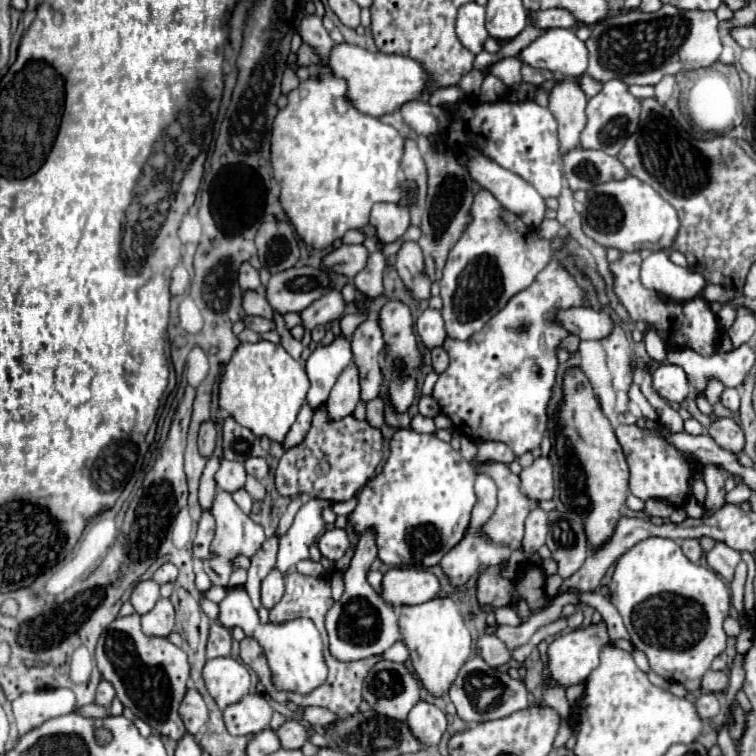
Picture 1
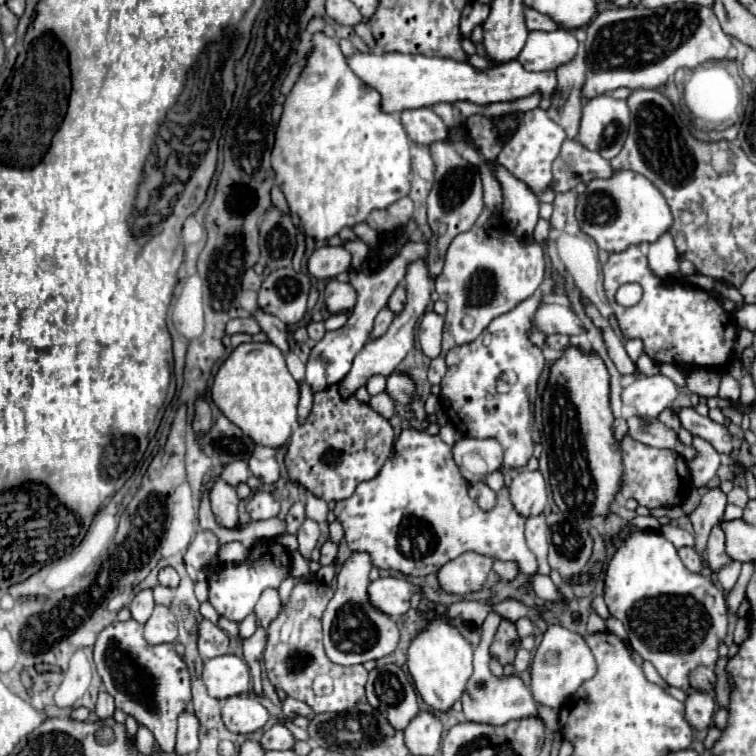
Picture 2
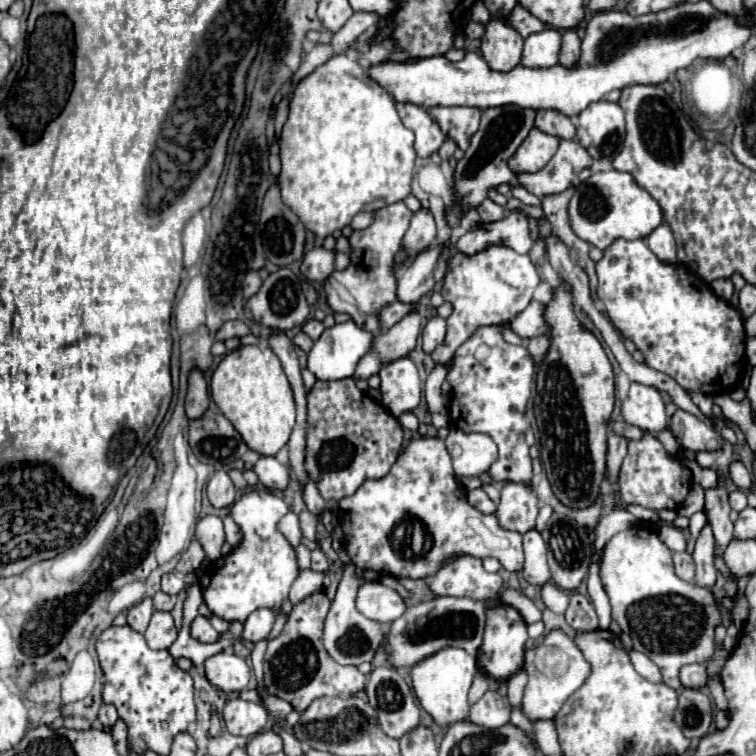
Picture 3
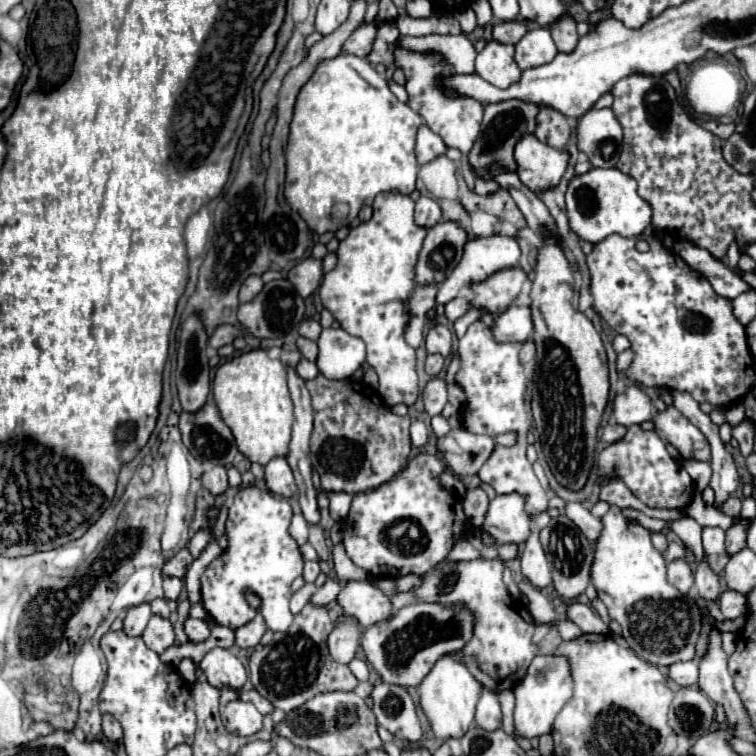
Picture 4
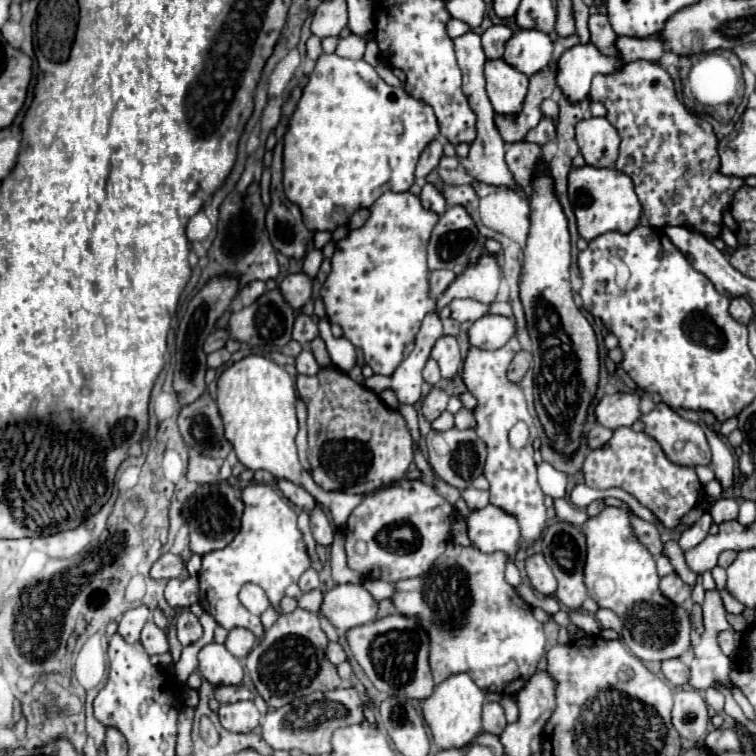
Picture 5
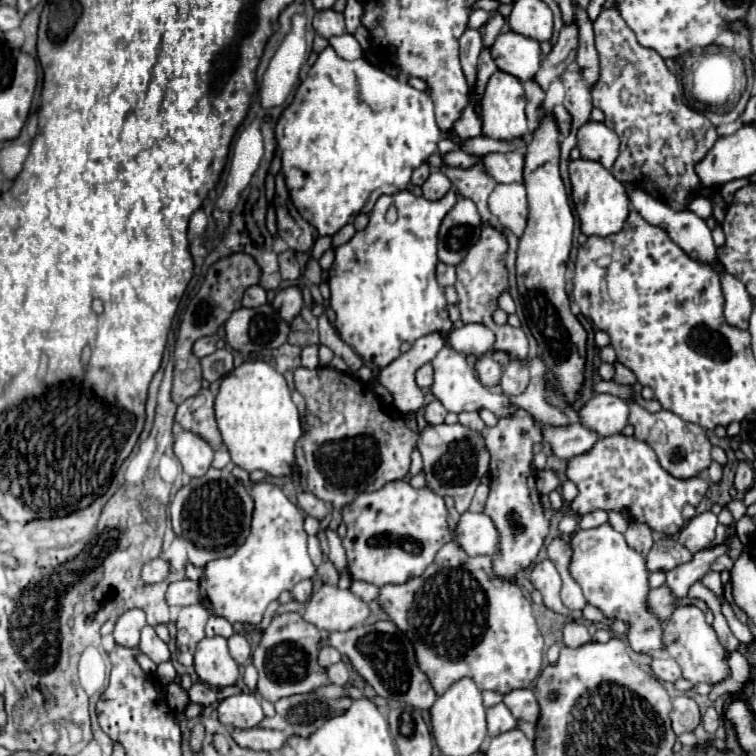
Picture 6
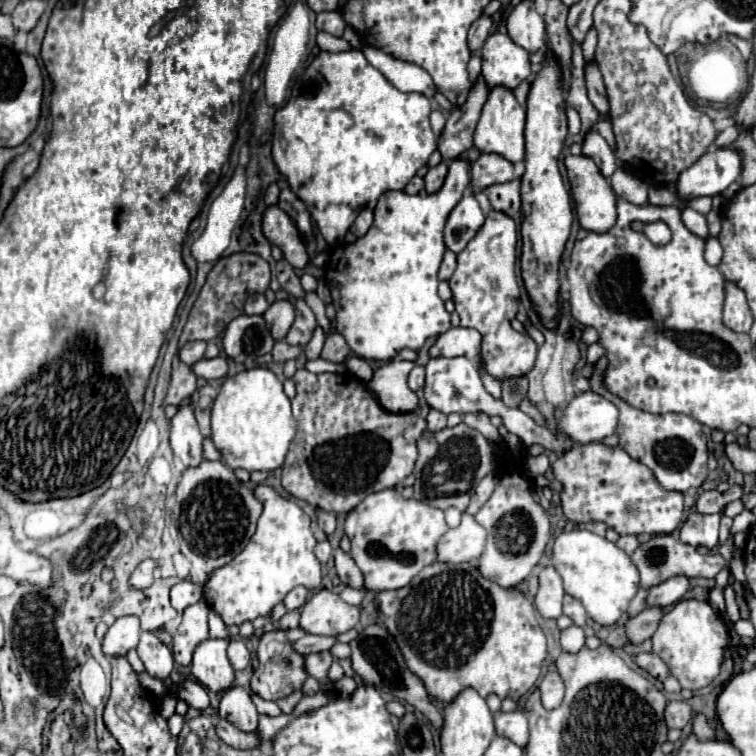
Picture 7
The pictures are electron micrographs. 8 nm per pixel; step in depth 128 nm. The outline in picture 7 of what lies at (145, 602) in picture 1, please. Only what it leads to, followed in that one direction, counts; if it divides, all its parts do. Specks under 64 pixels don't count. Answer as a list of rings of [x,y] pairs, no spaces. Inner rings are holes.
[[[136,616],[118,618],[104,636],[102,648],[108,656],[126,656],[130,648],[138,646],[140,638],[140,620]]]

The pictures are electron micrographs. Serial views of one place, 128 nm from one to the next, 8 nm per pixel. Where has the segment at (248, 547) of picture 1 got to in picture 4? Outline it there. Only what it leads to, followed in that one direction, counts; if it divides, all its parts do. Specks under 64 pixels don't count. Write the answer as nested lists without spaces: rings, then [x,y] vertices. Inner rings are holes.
[[[214,466],[212,470],[208,470],[202,476],[202,484],[210,490],[212,496],[220,496],[228,490],[228,476],[226,476],[226,468],[224,466]]]

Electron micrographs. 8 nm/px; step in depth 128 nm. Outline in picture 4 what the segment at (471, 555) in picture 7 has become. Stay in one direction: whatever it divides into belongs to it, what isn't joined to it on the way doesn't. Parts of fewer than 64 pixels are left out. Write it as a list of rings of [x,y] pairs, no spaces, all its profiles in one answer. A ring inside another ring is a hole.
[[[518,492],[500,494],[490,502],[482,528],[492,534],[498,544],[522,544],[530,536],[532,518],[526,514],[524,498]]]

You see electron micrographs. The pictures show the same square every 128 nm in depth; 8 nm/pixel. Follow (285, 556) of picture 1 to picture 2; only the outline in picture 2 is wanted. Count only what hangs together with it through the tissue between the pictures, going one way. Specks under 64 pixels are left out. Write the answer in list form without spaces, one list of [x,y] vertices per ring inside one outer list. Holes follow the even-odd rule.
[[[304,518],[304,522],[302,522],[302,526],[298,528],[298,534],[296,534],[296,538],[298,538],[298,550],[300,550],[300,554],[310,562],[310,554],[312,554],[312,550],[316,548],[316,544],[318,544],[318,536],[320,536],[320,528],[318,528],[318,524],[312,520],[312,518]]]

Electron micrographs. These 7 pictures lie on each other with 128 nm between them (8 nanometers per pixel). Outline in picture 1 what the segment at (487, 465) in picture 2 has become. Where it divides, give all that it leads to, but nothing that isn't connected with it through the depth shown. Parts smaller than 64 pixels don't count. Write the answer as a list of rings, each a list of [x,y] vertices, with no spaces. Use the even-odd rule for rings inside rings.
[[[482,442],[478,450],[480,462],[504,462],[510,464],[516,460],[516,454],[504,442]]]

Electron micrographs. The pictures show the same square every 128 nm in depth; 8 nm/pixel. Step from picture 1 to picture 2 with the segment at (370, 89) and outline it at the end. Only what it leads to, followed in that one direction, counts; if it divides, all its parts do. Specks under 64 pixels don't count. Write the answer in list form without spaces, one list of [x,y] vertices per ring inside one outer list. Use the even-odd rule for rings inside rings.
[[[356,52],[346,58],[348,66],[364,84],[380,92],[380,108],[388,114],[398,114],[408,108],[434,106],[438,102],[458,102],[468,100],[474,104],[508,102],[516,98],[542,92],[550,96],[556,90],[556,72],[528,72],[518,60],[510,60],[490,68],[486,72],[476,72],[468,62],[456,62],[450,58],[428,58],[422,54],[374,54]]]

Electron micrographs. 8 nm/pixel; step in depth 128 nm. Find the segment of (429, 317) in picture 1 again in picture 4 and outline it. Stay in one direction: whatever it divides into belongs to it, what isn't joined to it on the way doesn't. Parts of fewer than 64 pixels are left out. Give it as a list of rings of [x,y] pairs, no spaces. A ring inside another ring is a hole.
[[[434,324],[426,336],[426,350],[428,354],[442,354],[444,358],[450,358],[452,356],[452,332],[442,324]]]

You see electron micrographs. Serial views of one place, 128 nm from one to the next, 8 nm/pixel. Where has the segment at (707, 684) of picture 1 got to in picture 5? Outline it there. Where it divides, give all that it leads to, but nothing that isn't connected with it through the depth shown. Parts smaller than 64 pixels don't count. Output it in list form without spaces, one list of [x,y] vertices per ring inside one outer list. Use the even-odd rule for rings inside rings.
[[[680,658],[664,660],[662,672],[674,686],[684,686],[688,682],[688,676],[690,676],[690,666],[686,664],[686,660],[680,660]]]

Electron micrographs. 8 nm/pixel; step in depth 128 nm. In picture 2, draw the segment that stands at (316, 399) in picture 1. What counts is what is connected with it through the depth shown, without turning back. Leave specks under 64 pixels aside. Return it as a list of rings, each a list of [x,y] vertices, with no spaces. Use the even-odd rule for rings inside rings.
[[[408,242],[400,254],[396,258],[392,258],[386,266],[382,266],[376,274],[366,276],[360,270],[352,270],[350,272],[350,284],[352,288],[356,288],[356,304],[352,308],[352,314],[348,318],[348,322],[334,332],[326,332],[326,336],[312,348],[310,358],[306,362],[306,378],[304,382],[312,388],[312,392],[320,392],[320,388],[326,388],[328,384],[338,384],[350,370],[354,356],[364,348],[364,344],[368,342],[368,334],[372,330],[374,318],[376,314],[386,306],[390,294],[394,292],[394,288],[404,280],[406,274],[406,266],[418,258],[426,258],[426,242]]]

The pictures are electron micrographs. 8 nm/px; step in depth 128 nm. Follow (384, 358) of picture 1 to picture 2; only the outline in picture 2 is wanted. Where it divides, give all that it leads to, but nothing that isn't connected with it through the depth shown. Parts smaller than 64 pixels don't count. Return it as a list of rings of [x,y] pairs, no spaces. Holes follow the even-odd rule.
[[[400,284],[394,294],[390,296],[388,300],[388,308],[394,312],[394,314],[400,314],[404,310],[404,304],[406,304],[406,288]]]

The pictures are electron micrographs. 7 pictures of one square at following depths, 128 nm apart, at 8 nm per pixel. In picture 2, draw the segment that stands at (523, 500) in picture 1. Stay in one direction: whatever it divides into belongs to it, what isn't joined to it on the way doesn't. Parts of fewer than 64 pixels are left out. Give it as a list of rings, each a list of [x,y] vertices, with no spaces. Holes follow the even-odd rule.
[[[404,428],[396,442],[394,442],[394,454],[386,460],[382,470],[376,478],[368,480],[366,484],[360,484],[356,492],[336,502],[334,514],[338,522],[344,526],[344,536],[350,546],[350,550],[370,552],[374,566],[384,570],[394,570],[410,576],[426,576],[436,572],[442,564],[454,560],[462,552],[474,550],[478,554],[492,556],[496,560],[516,560],[520,564],[522,574],[536,574],[536,556],[532,556],[532,550],[526,546],[524,540],[524,516],[520,516],[512,502],[508,486],[504,486],[498,492],[498,504],[490,512],[482,512],[476,502],[468,496],[468,480],[464,480],[460,468],[454,462],[452,446],[440,440],[440,436],[424,434],[416,428]],[[400,538],[412,538],[412,550],[402,552]]]

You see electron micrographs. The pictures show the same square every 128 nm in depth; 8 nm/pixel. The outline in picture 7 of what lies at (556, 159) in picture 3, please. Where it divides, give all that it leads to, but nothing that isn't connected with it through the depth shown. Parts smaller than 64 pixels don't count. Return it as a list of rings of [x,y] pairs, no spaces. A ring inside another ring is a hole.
[[[482,154],[470,166],[470,186],[474,192],[482,192],[492,184],[510,180],[514,180],[514,164],[504,160],[500,154]]]

